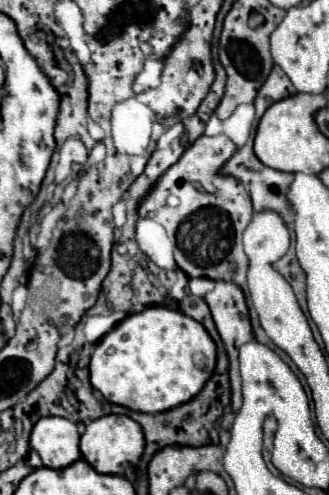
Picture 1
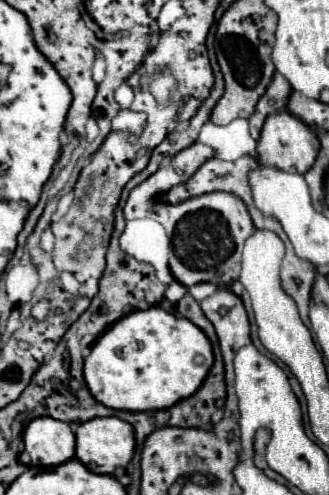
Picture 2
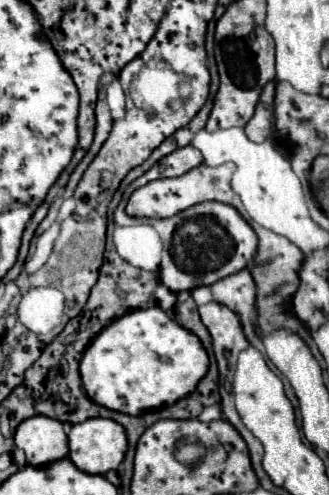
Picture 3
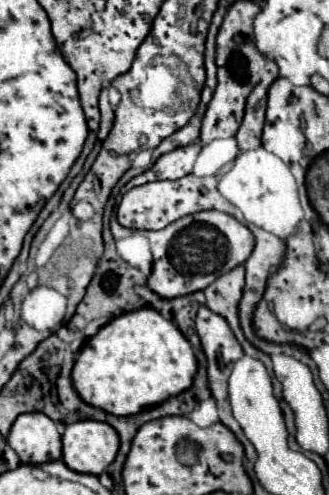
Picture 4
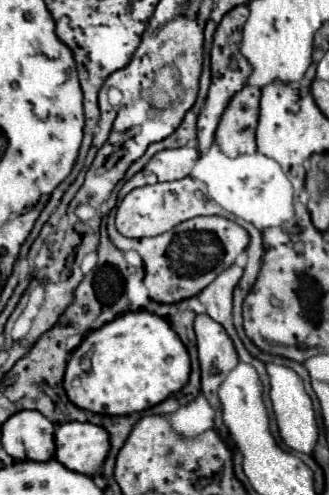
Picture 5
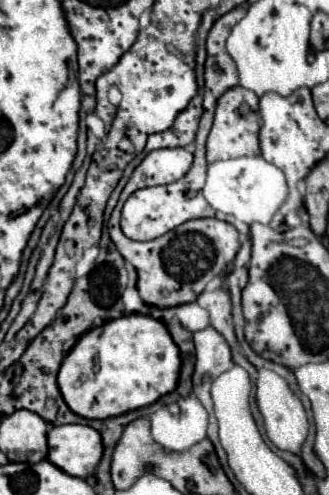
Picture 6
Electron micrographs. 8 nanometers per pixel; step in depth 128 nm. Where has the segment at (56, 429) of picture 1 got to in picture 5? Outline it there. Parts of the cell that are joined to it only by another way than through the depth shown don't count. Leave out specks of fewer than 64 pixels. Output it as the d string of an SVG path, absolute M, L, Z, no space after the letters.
M18 412L2 426L2 448L14 460L46 462L56 454L54 424L40 412Z

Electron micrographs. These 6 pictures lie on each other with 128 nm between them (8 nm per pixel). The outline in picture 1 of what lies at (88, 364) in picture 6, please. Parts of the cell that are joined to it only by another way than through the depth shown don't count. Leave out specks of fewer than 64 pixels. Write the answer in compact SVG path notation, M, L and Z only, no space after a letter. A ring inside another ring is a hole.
M148 306L138 314L126 316L104 338L98 340L90 360L90 382L112 404L120 404L136 412L156 414L192 400L212 376L214 366L216 366L216 344L200 322L192 320L190 316L178 310L170 310L164 306ZM196 354L200 354L202 360L194 358Z

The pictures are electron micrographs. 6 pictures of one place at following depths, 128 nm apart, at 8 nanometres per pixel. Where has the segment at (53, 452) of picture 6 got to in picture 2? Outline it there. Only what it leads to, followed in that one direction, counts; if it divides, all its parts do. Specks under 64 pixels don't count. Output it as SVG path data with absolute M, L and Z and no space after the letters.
M116 416L88 420L76 430L76 458L96 474L114 474L118 466L126 466L134 456L134 446L136 442L132 424Z

